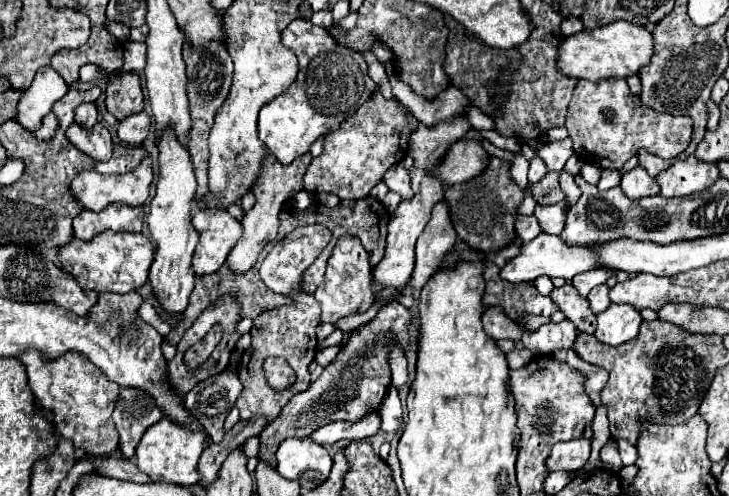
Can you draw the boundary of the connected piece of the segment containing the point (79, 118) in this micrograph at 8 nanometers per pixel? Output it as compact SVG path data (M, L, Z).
M81 104L77 110L75 110L75 122L79 122L81 126L95 126L99 122L97 118L97 106L95 104Z

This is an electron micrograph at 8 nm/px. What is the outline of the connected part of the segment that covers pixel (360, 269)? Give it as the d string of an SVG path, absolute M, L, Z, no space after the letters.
M352 236L339 238L333 249L333 254L327 262L327 272L319 288L315 290L315 298L321 304L321 322L335 324L339 318L359 314L371 308L373 304L373 288L371 288L371 264L369 264L369 254L363 248L361 240Z

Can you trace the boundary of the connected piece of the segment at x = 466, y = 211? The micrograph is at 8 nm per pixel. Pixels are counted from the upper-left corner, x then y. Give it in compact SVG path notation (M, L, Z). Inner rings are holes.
M489 156L489 166L479 174L477 178L465 182L465 184L455 184L445 192L445 198L451 208L451 218L453 226L463 242L469 246L475 246L477 250L491 252L503 248L509 240L511 234L515 234L515 210L523 200L521 188L511 180L509 176L509 162L501 160L497 156Z

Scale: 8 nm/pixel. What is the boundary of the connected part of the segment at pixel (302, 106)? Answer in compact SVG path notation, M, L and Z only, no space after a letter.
M293 20L283 30L281 42L299 58L299 74L283 94L259 110L259 138L281 164L291 164L321 134L335 132L347 116L355 114L373 94L375 82L367 74L367 62L359 52L339 46L327 30L311 22Z

